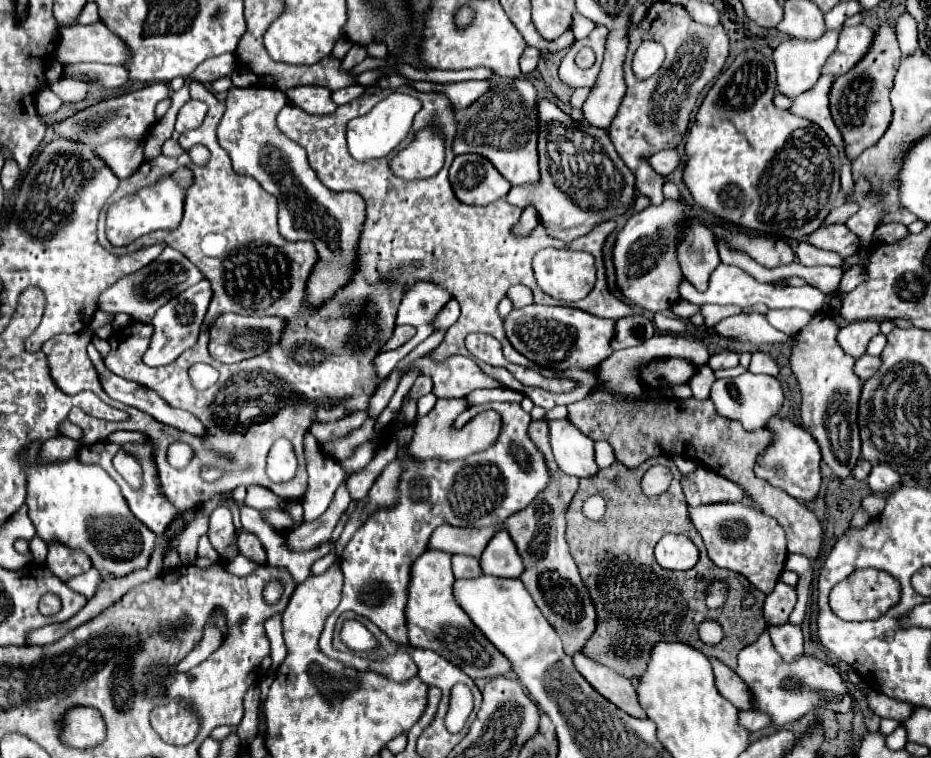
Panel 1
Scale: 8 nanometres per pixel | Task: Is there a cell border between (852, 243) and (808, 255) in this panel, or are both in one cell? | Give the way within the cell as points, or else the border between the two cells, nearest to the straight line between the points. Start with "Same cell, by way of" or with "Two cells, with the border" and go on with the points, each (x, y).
Two cells, with the border (806, 239), (811, 245), (814, 245), (819, 249), (834, 251), (843, 258)

